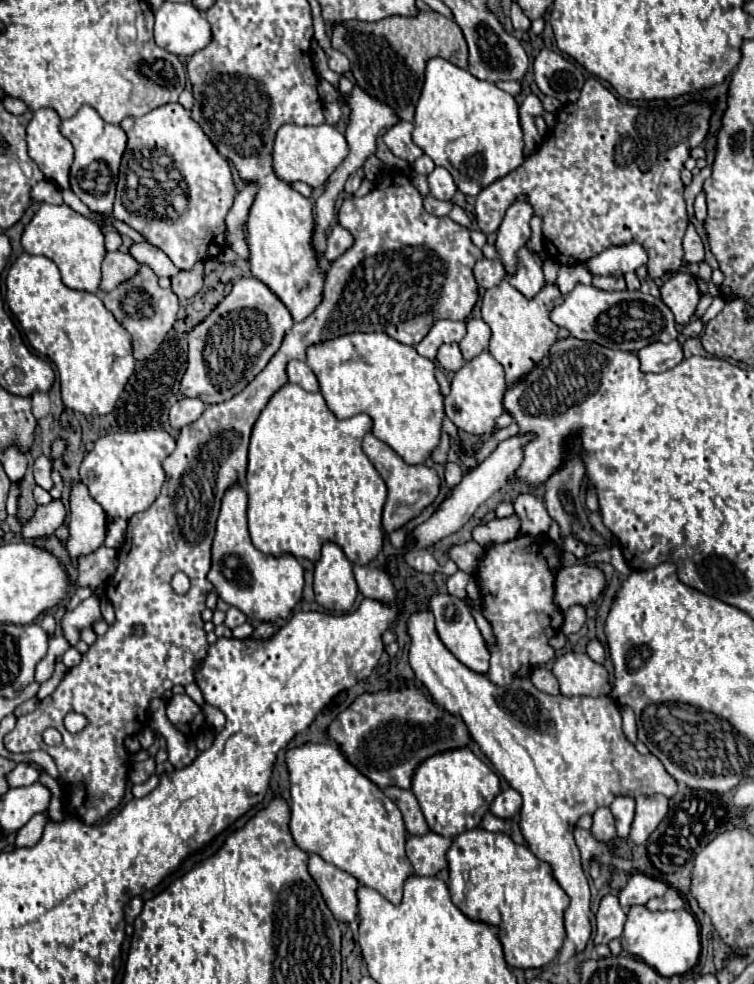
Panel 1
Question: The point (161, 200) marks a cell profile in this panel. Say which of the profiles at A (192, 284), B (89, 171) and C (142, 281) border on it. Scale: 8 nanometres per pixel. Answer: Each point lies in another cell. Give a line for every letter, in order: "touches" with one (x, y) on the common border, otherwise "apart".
A: touches (193, 265)
B: touches (119, 165)
C: apart

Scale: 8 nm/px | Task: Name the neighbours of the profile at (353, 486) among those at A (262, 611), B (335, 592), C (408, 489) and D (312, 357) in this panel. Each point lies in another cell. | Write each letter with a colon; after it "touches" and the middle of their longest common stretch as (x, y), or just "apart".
A: touches (250, 536)
B: touches (339, 546)
C: touches (381, 478)
D: touches (350, 416)

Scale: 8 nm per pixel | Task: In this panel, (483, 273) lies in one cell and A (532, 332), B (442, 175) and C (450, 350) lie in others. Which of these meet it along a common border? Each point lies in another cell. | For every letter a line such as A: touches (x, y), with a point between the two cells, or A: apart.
A: touches (494, 286)
B: apart
C: apart

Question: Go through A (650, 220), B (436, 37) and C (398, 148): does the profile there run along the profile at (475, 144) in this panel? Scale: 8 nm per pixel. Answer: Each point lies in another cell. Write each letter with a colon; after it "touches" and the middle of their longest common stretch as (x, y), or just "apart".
A: touches (499, 178)
B: touches (424, 73)
C: touches (413, 139)

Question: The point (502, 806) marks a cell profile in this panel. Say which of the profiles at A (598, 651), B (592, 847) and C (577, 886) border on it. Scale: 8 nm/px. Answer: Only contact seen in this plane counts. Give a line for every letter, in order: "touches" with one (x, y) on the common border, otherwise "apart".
A: apart
B: apart
C: touches (520, 797)

